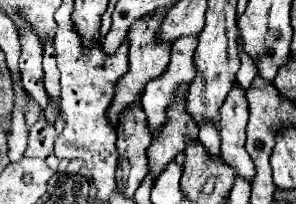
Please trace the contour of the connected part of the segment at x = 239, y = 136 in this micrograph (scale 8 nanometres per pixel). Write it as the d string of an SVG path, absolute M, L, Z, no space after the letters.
M234 84L226 104L220 108L220 156L230 164L238 176L244 180L254 178L254 164L244 150L246 142L246 124L248 124L248 100L246 90L240 84Z

